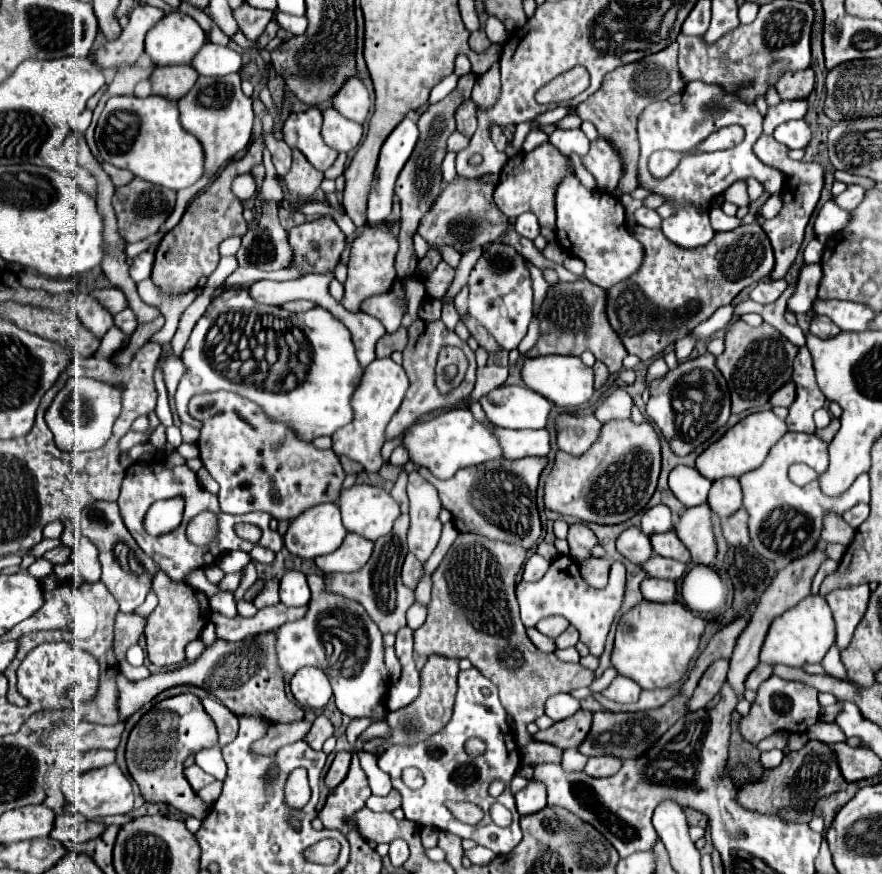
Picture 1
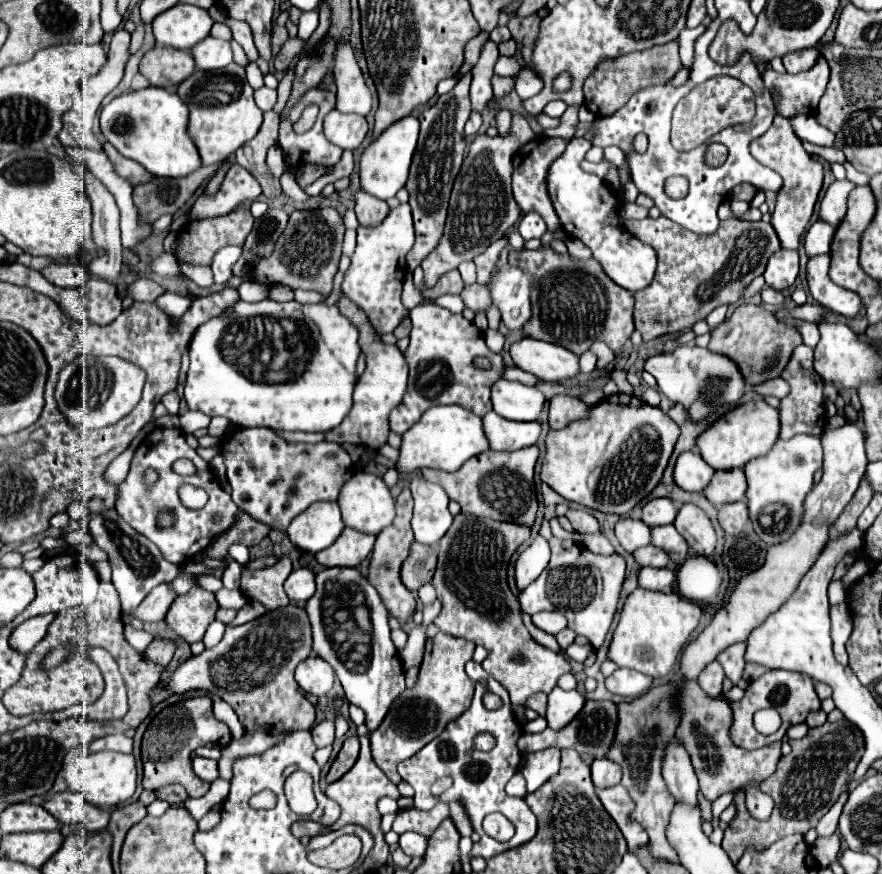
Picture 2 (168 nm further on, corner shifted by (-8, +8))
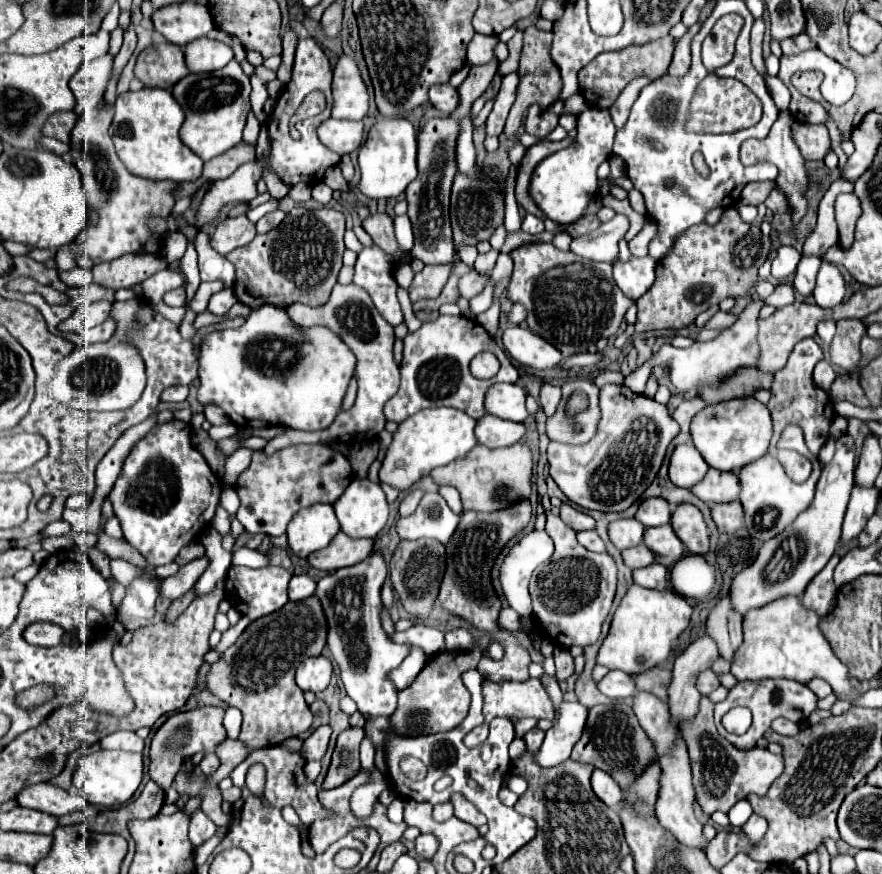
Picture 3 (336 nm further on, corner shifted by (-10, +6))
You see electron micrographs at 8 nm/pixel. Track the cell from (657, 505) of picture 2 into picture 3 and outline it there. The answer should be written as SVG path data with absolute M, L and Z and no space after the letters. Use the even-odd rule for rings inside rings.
M646 498L640 502L638 512L634 516L638 522L642 522L646 528L648 526L662 526L670 522L670 508L668 502L662 498Z

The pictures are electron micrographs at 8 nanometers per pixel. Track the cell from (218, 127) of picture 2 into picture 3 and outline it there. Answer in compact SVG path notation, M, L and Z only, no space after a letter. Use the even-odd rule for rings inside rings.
M236 60L210 74L184 76L172 88L172 96L186 114L184 126L180 128L180 138L200 158L216 158L242 140L246 114L250 110L250 78L242 72Z

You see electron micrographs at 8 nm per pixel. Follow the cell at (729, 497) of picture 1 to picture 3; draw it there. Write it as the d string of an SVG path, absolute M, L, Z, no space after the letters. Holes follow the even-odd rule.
M710 468L706 476L696 486L692 486L692 494L708 504L738 500L738 492L738 476L734 472L722 472L716 468Z

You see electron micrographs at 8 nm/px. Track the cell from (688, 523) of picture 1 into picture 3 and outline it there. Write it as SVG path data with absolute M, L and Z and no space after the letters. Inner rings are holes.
M678 504L670 518L670 524L688 552L692 554L708 552L708 528L702 518L702 512L696 506Z

